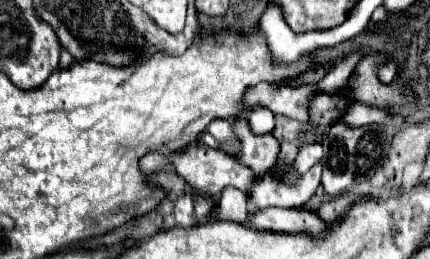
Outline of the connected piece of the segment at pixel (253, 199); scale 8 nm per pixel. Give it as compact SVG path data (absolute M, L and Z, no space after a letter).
M315 165L307 173L303 173L297 183L283 183L277 177L277 167L273 167L263 177L259 177L255 187L251 189L247 211L253 213L255 209L265 209L271 205L301 209L311 199L319 183L321 183L321 165Z

